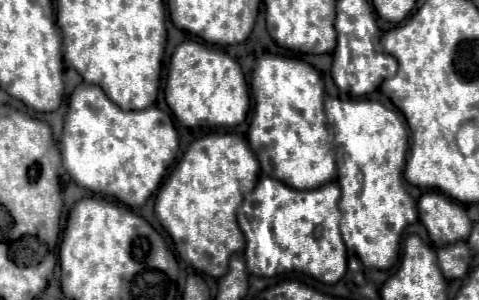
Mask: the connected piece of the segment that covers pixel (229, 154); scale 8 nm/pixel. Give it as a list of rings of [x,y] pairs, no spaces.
[[[206,134],[194,140],[162,184],[154,214],[162,228],[172,236],[178,256],[202,274],[220,278],[228,270],[230,254],[244,248],[244,234],[238,228],[236,210],[258,180],[258,160],[246,140],[238,134]]]

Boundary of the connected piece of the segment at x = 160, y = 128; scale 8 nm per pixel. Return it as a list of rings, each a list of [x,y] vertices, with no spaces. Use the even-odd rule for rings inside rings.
[[[80,84],[68,100],[68,114],[64,120],[64,132],[60,140],[62,150],[62,166],[70,174],[70,178],[92,192],[114,196],[116,200],[124,202],[126,206],[142,206],[152,194],[158,192],[168,168],[174,164],[178,154],[178,134],[174,124],[166,112],[160,108],[146,108],[146,110],[132,110],[126,112],[118,108],[102,88],[94,84]]]

